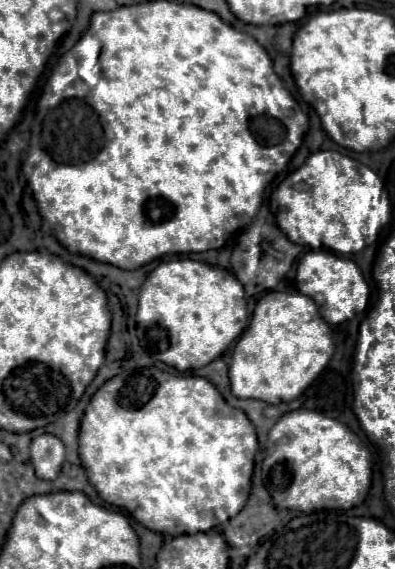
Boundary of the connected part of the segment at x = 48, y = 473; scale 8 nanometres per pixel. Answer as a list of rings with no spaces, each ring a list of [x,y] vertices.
[[[42,434],[30,444],[30,462],[36,476],[42,480],[54,480],[64,462],[64,444],[52,434]]]

